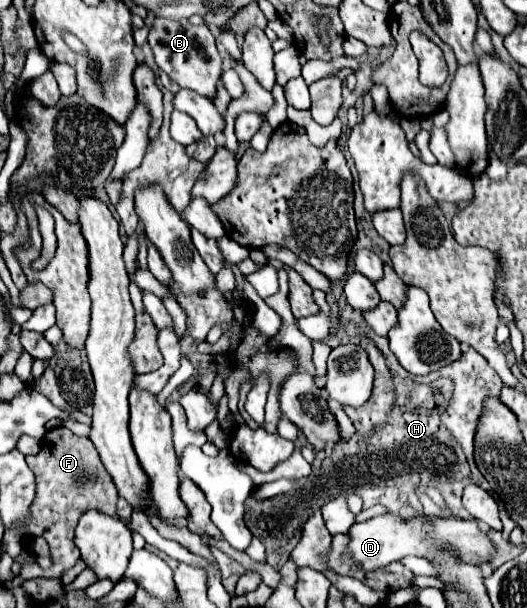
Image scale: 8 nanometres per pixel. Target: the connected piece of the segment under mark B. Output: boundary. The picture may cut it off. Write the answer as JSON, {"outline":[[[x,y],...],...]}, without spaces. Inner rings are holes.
{"outline":[[[156,18],[148,34],[148,44],[154,52],[158,68],[166,72],[170,80],[174,80],[180,88],[190,88],[210,100],[216,98],[216,86],[222,78],[222,58],[216,48],[216,38],[206,24],[194,26],[188,18],[182,20]]]}

